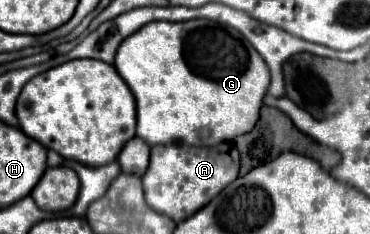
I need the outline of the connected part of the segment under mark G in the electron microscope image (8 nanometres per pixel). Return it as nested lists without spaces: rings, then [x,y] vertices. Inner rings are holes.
[[[212,20],[152,22],[120,44],[114,66],[136,98],[136,136],[152,146],[172,142],[216,146],[220,142],[232,142],[240,134],[248,134],[258,122],[262,98],[270,86],[270,70],[256,48],[238,30]]]

